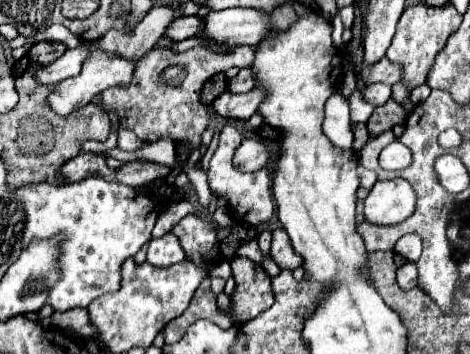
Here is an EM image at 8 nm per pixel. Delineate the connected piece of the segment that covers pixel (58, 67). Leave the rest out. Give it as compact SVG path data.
M82 44L76 48L68 48L56 62L48 66L40 66L36 78L42 84L58 84L70 76L78 76L84 58L86 58L86 48Z

